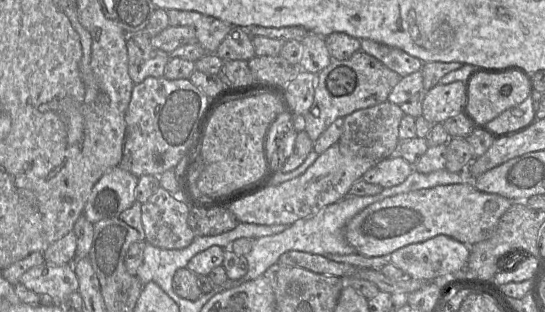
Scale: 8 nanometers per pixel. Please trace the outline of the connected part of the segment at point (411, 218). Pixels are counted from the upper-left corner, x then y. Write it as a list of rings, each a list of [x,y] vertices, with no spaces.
[[[452,184],[452,185],[443,185],[436,186],[428,189],[420,189],[416,191],[411,191],[408,193],[402,193],[399,195],[391,196],[384,198],[383,200],[373,203],[356,214],[346,225],[345,227],[345,237],[350,245],[356,249],[356,253],[366,256],[366,257],[381,257],[391,255],[394,251],[405,247],[410,244],[420,243],[427,241],[437,235],[446,235],[452,239],[455,239],[461,243],[464,243],[466,246],[471,247],[472,245],[485,241],[492,236],[496,230],[500,218],[502,215],[515,203],[515,202],[525,202],[525,201],[515,201],[497,194],[484,193],[476,189],[472,184]]]

